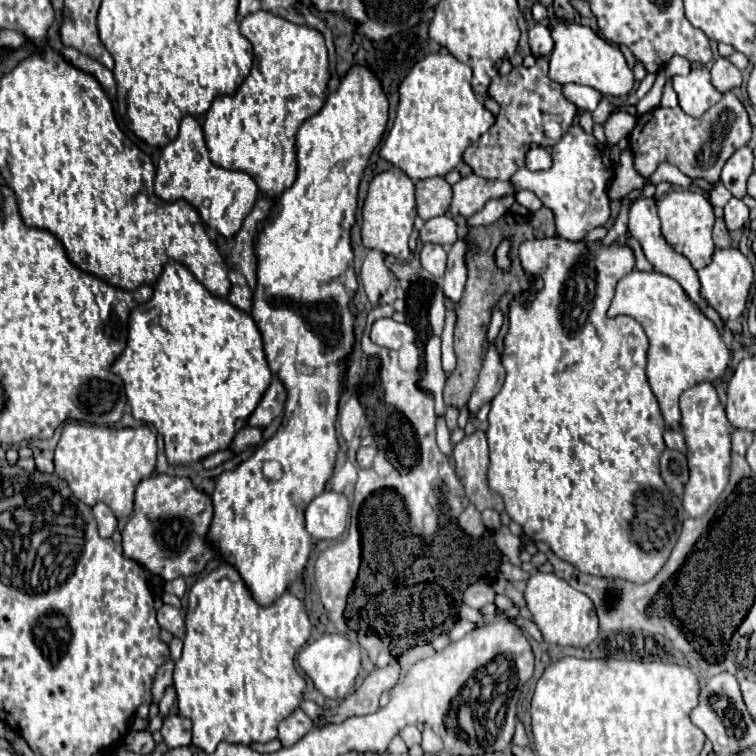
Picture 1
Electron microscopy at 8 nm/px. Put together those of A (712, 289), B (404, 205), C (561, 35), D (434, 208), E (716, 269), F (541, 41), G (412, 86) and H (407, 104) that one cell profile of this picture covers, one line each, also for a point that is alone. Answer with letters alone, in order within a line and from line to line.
A E
B
C
D
F
G H

